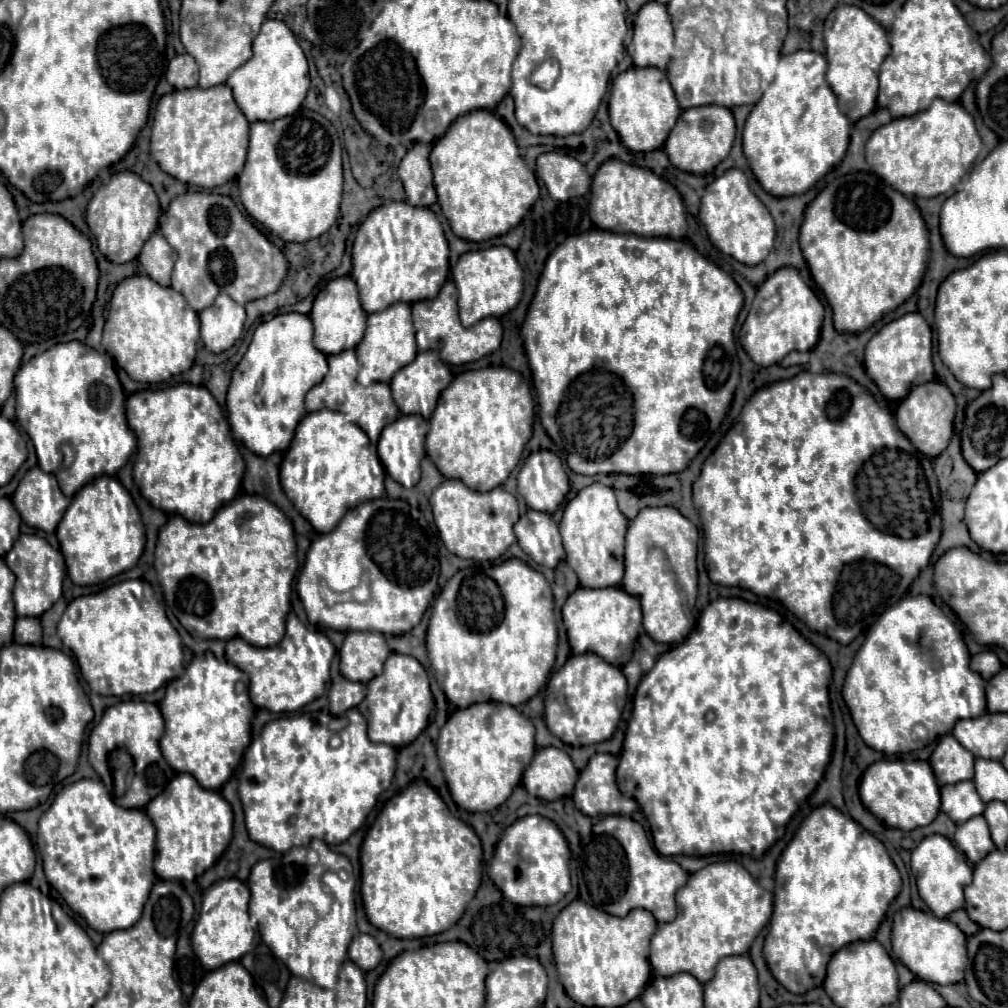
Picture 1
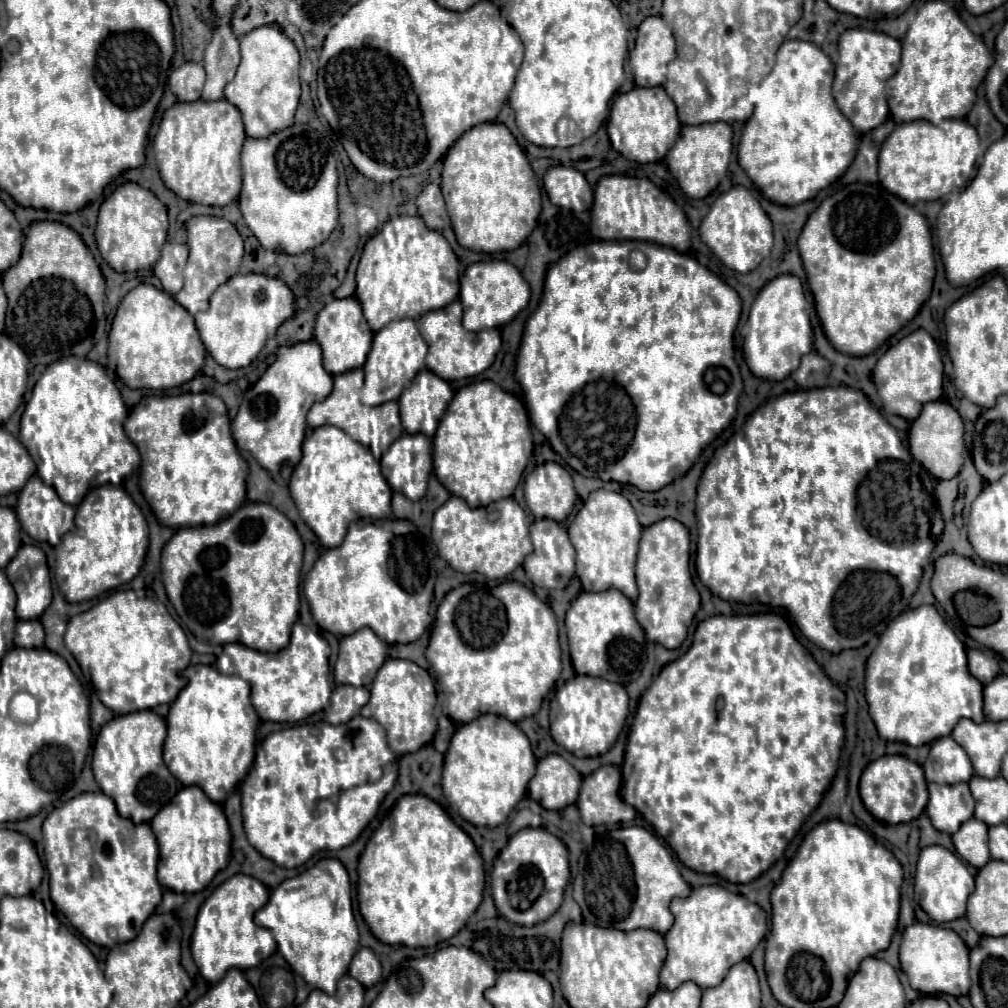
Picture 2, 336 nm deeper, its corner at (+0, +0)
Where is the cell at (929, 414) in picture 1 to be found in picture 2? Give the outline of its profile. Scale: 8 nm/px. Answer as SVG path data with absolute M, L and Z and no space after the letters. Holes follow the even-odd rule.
M945 401L923 405L921 415L911 423L909 449L911 455L937 479L953 479L963 465L963 421L959 413Z

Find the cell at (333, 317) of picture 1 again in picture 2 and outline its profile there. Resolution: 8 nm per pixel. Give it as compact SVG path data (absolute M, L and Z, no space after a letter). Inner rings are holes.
M353 297L333 299L317 315L315 341L323 349L323 365L325 365L327 373L331 373L331 375L359 369L363 365L363 361L367 359L367 353L371 351L371 337L373 337L373 331L369 329L367 321L363 317L359 301Z

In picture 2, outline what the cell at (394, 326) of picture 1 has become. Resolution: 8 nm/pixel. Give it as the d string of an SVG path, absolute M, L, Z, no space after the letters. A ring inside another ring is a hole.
M413 319L391 321L387 327L377 331L373 339L373 349L363 365L365 371L365 387L361 389L363 405L383 405L387 401L397 401L399 393L403 393L413 375L419 373L419 369L425 369L425 355L427 343L419 335L419 329Z

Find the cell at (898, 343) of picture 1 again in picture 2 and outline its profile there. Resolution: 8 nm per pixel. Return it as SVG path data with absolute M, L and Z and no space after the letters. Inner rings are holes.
M917 329L901 339L877 361L873 381L887 413L915 421L915 417L921 413L921 407L927 401L937 401L943 393L943 361L935 339L925 329Z

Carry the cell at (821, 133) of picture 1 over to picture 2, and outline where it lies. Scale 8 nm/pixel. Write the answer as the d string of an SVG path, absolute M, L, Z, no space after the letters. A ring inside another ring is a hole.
M786 39L777 51L775 65L767 77L749 87L747 101L753 103L753 115L747 119L739 141L737 157L749 179L761 189L761 193L779 205L799 205L813 199L821 189L839 179L851 165L857 151L857 135L847 117L837 109L831 95L835 67L831 59L811 41Z

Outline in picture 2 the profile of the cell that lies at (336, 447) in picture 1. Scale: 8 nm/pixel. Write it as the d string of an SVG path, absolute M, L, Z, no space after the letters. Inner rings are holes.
M323 425L317 427L303 443L303 457L299 465L293 471L291 483L289 483L291 497L303 517L303 521L313 529L313 533L319 537L323 547L339 547L343 543L343 537L347 533L347 527L355 519L379 519L379 517L391 517L391 487L381 475L379 461L371 455L369 449L353 441L347 433L343 433L339 427Z

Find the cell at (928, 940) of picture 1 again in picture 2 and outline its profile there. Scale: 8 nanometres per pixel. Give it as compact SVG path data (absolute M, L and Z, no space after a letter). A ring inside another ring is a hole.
M919 921L905 929L899 947L899 963L911 987L927 995L955 995L955 997L967 995L971 987L967 955L969 949L955 931Z

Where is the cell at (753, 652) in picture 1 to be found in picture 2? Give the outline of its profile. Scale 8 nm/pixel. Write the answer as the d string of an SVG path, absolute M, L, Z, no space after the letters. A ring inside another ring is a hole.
M771 613L707 617L705 621L699 623L689 651L677 661L665 665L639 701L635 723L627 739L625 761L621 767L623 769L621 797L627 805L637 809L645 817L645 821L649 821L655 827L655 831L667 841L667 845L675 851L675 855L685 867L699 873L721 875L731 883L749 883L757 879L761 873L765 873L783 855L787 843L795 837L805 817L819 805L831 779L835 777L839 769L841 745L845 739L843 715L845 715L843 693L835 687L835 683L831 683L831 679L825 675L825 671L819 667L817 661L795 639L793 631L789 629L783 617ZM717 701L723 701L721 709L717 709ZM637 775L639 775L639 785L637 785Z

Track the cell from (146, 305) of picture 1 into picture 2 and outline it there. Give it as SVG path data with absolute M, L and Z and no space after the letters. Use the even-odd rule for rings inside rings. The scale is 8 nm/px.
M137 285L117 307L109 355L115 361L117 377L131 389L169 389L191 381L203 367L205 347L199 339L195 319L169 293L153 285Z

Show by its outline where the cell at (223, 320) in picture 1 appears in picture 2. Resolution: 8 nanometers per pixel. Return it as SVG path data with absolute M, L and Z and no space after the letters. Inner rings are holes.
M237 273L227 283L215 289L215 293L209 297L209 309L199 311L195 315L195 321L207 353L221 367L241 369L251 365L265 343L287 319L295 315L295 311L295 295L281 279L261 273Z

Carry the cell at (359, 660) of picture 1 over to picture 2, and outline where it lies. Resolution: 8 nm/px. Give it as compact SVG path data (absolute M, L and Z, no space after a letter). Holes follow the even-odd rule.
M359 629L357 633L343 637L333 669L335 681L353 687L369 687L387 659L387 649L389 645L371 629Z

